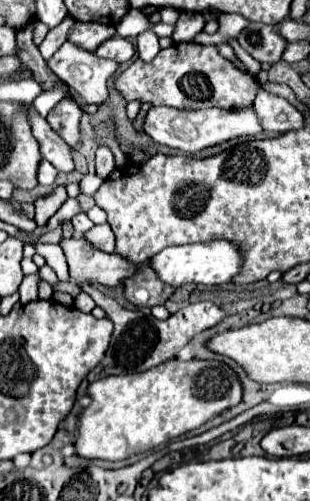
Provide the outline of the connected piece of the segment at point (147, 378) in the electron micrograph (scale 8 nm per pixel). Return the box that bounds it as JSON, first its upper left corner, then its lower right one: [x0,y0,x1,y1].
[75,359,241,461]

